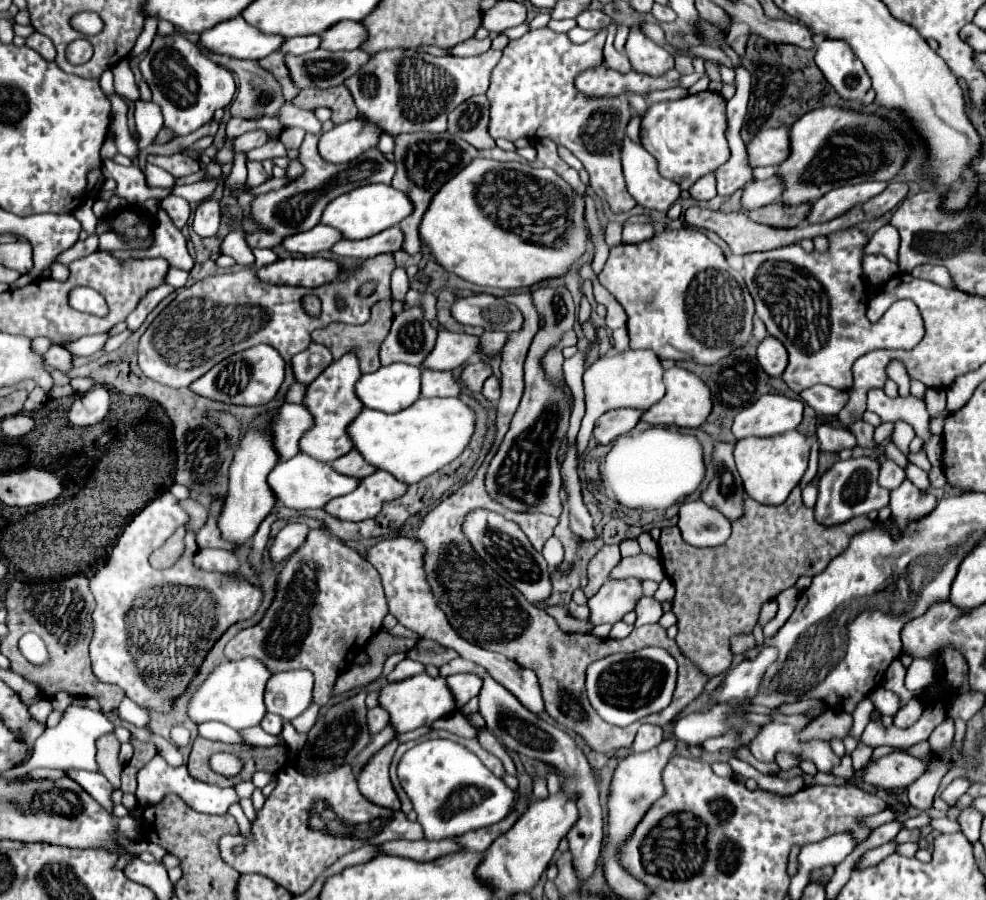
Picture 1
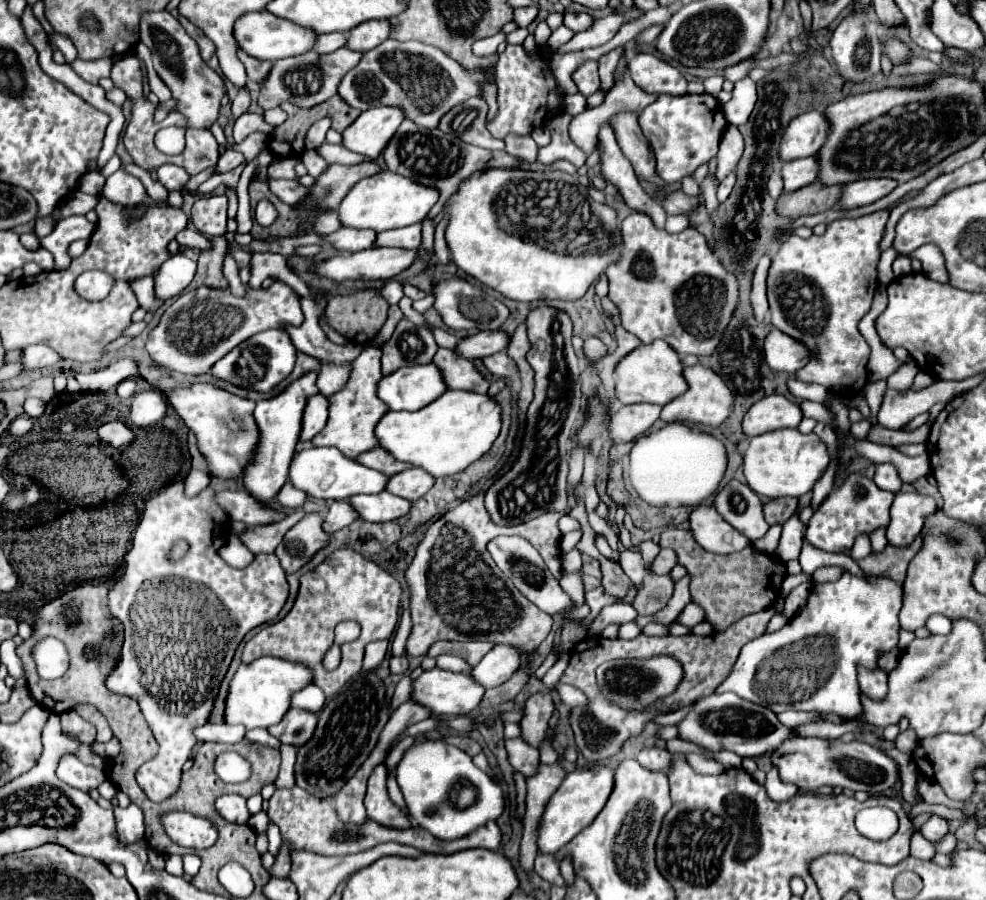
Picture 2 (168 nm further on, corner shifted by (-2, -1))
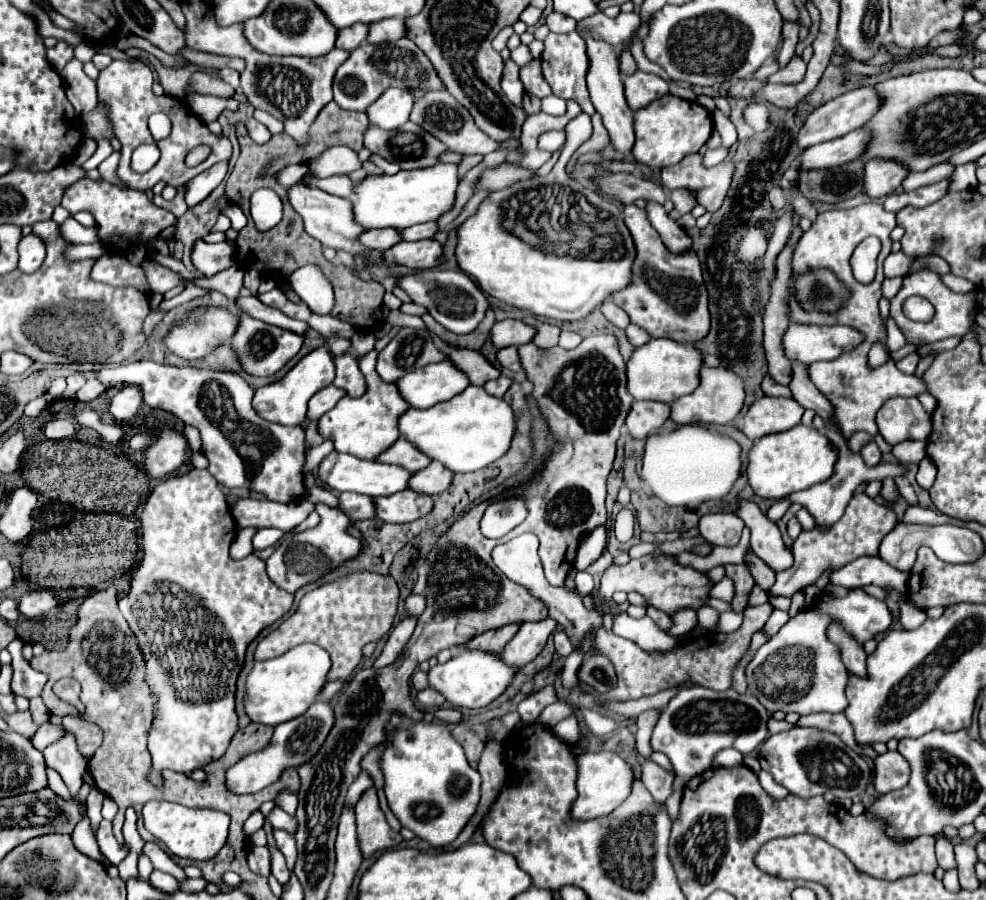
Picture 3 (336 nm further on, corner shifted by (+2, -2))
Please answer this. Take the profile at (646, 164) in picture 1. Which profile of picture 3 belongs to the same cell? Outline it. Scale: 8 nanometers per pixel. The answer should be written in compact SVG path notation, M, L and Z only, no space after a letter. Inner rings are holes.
M588 38L586 46L588 46L588 54L590 54L590 70L588 70L586 80L588 80L592 104L604 120L604 126L612 140L612 146L622 154L630 154L634 148L634 112L628 108L626 98L624 98L624 86L620 80L616 50L610 44L606 44L602 40L594 40L594 38Z

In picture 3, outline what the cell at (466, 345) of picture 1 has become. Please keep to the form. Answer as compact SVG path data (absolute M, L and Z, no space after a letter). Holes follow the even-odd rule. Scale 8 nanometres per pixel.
M502 320L496 322L490 330L490 340L496 348L522 346L530 342L532 336L534 336L534 328L526 326L522 320Z

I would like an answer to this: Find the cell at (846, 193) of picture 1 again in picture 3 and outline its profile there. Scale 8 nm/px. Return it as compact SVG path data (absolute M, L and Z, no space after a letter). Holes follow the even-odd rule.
M868 162L864 166L862 192L870 198L882 198L892 194L904 178L906 170L902 170L902 166L894 166L894 162Z

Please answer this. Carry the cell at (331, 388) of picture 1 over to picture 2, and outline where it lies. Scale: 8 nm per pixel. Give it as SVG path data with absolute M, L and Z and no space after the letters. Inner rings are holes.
M366 347L362 351L362 355L358 355L354 359L354 369L350 373L350 381L346 383L346 387L338 393L334 393L330 399L330 417L326 427L322 429L322 433L318 433L318 437L314 437L314 445L316 447L336 447L340 449L346 457L356 459L358 455L366 453L372 447L378 447L378 437L374 433L378 421L390 411L386 407L386 403L378 397L376 387L378 381L382 379L380 373L380 349L378 347Z

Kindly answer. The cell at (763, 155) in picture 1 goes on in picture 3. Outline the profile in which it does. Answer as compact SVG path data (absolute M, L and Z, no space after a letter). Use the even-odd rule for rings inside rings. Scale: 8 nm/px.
M868 86L868 88L860 88L860 90L852 90L852 92L846 92L830 102L826 102L824 106L816 108L804 122L804 126L800 128L800 134L798 134L798 148L800 150L806 150L814 144L822 144L822 142L828 142L828 140L834 140L834 138L840 138L852 130L858 130L858 126L862 126L862 122L866 122L866 118L870 118L870 114L874 114L874 110L878 108L878 96L874 94L874 88Z

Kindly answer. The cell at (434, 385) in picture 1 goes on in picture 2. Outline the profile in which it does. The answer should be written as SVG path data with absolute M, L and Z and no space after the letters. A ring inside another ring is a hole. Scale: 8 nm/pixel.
M438 349L438 353L434 355L434 363L442 369L448 389L466 389L466 391L486 393L490 387L490 383L482 377L482 373L474 367L474 363L466 357L460 357L456 351Z

